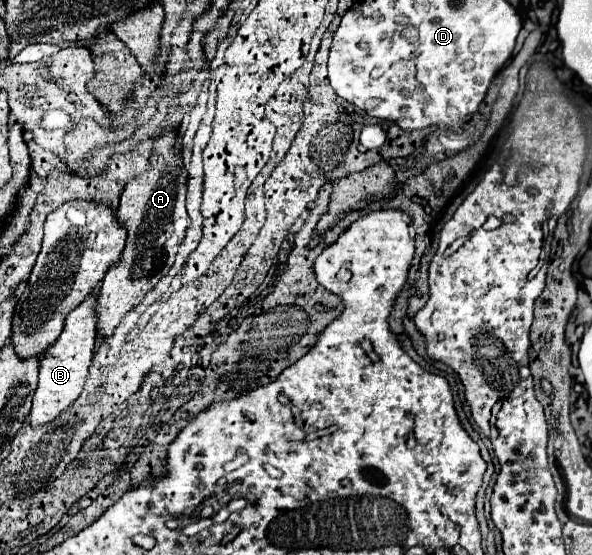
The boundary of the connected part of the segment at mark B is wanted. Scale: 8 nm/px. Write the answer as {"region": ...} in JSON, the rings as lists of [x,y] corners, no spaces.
{"region":[[[93,293],[65,319],[65,327],[59,339],[51,345],[49,353],[41,359],[39,365],[39,385],[33,395],[33,407],[29,415],[29,425],[39,427],[55,421],[73,401],[81,395],[83,385],[87,381],[87,369],[91,365],[93,349],[95,349],[95,325],[93,325]]]}

